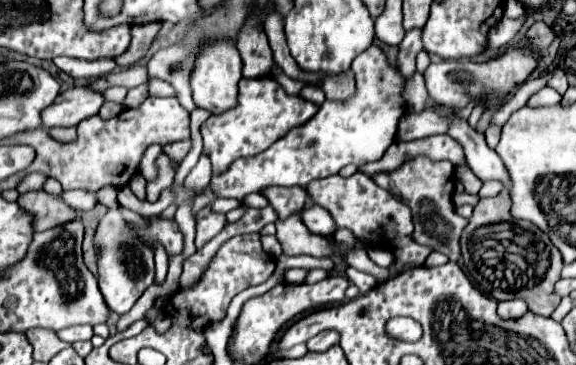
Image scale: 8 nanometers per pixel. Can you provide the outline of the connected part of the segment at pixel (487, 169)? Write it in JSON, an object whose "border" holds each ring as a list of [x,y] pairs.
{"border":[[[453,119],[447,135],[457,139],[463,149],[465,149],[465,159],[471,167],[471,171],[481,179],[481,181],[501,181],[505,187],[511,187],[509,183],[509,173],[505,171],[505,165],[501,163],[501,157],[487,147],[485,137],[479,135],[475,129],[469,127],[467,121]]]}

